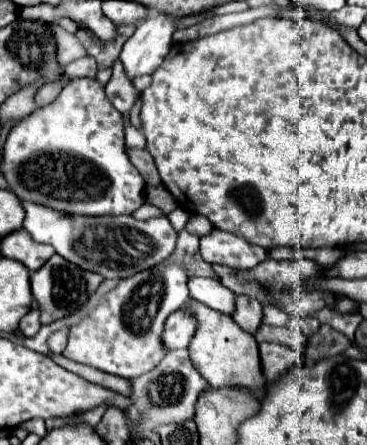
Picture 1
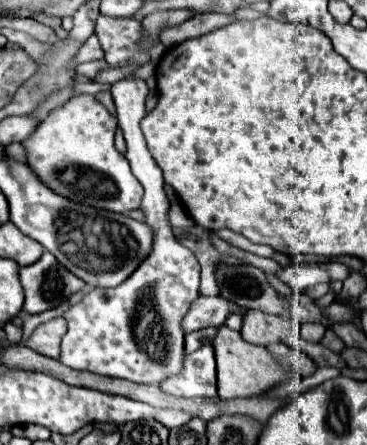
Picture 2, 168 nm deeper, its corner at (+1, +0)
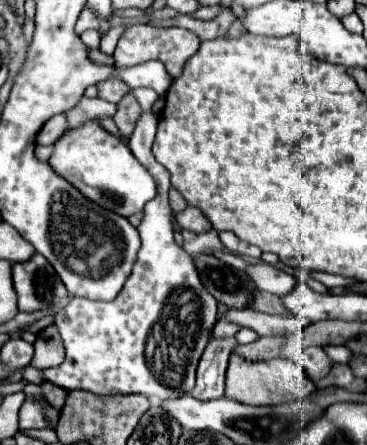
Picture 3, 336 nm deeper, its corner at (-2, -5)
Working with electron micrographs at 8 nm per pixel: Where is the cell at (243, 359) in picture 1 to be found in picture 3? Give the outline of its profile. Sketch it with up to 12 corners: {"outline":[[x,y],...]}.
{"outline":[[231,353],[225,397],[277,405],[315,391],[289,359]]}

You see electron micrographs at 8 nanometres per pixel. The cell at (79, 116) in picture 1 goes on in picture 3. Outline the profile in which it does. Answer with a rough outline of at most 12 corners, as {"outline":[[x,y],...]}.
{"outline":[[99,121],[67,129],[47,163],[123,217],[155,181]]}

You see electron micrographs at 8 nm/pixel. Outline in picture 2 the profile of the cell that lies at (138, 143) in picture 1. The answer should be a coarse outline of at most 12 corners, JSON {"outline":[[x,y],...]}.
{"outline":[[112,84],[154,248],[64,312],[58,360],[136,384],[182,372],[200,264],[174,238],[140,120],[148,86]]}

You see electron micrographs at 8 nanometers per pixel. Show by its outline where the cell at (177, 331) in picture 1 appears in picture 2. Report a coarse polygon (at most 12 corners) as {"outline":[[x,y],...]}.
{"outline":[[200,296],[182,326],[194,332],[246,314],[222,296]]}

